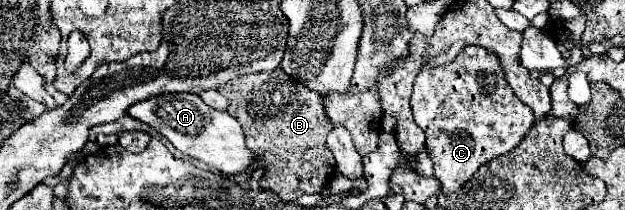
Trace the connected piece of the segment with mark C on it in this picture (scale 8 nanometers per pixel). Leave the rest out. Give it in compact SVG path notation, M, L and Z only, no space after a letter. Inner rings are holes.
M483 47L463 49L447 67L423 67L415 77L411 107L415 123L425 131L427 155L433 161L435 177L441 181L443 193L453 193L455 189L461 189L483 163L515 149L515 145L523 141L535 121L531 109L523 101L519 101L513 89L507 85L505 73L503 69L499 69L499 57Z

